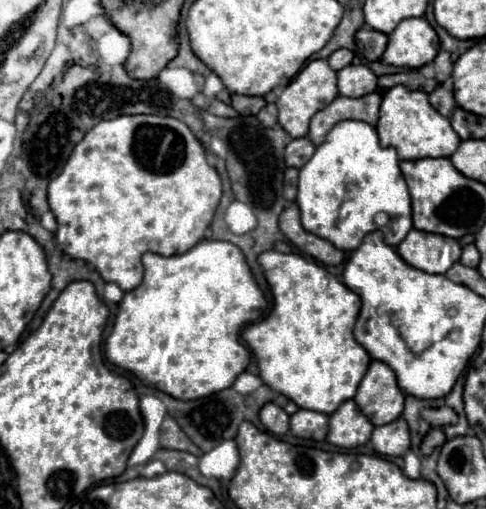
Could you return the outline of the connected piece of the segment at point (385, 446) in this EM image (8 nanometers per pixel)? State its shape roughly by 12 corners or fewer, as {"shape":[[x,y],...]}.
{"shape":[[407,421],[375,427],[379,455],[405,455],[411,445]]}

